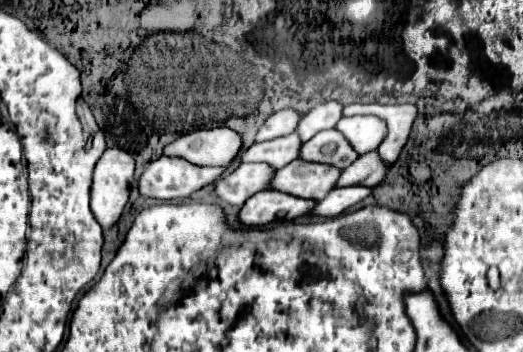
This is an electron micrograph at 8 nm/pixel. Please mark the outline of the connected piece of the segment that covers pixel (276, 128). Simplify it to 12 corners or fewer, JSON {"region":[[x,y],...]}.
{"region":[[279,110],[259,128],[255,140],[295,132],[301,112]]}

